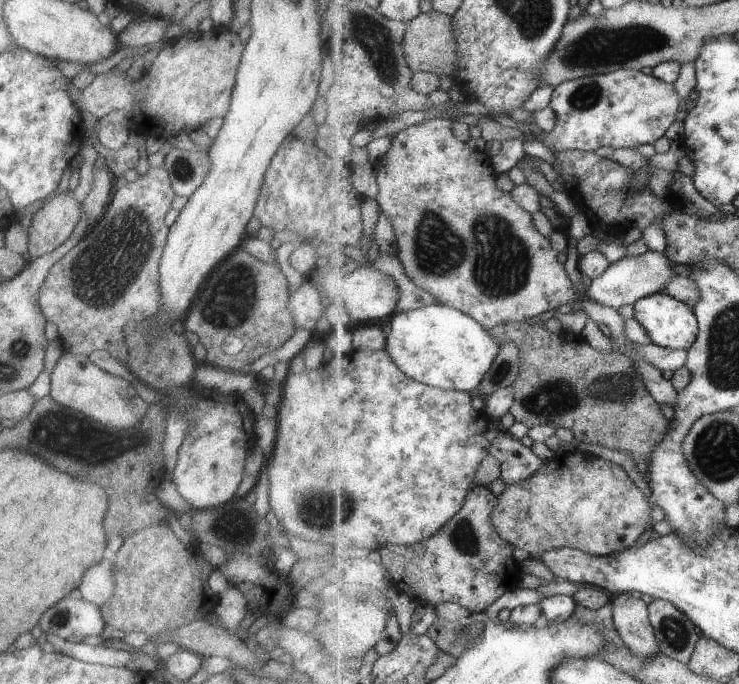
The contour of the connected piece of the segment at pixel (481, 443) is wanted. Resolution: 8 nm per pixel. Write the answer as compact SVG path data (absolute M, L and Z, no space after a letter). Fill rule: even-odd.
M345 348L345 356L341 359L339 353L327 362L321 361L323 366L319 366L319 361L313 360L308 362L302 367L293 367L288 372L287 376L281 383L282 400L276 410L276 432L277 436L275 439L275 446L273 446L273 452L271 453L270 459L265 462L265 471L267 474L267 482L269 483L269 509L275 515L278 521L279 528L286 536L296 537L297 539L302 539L305 541L314 541L321 543L322 545L327 545L336 554L340 549L351 546L363 546L370 547L373 550L380 550L382 547L391 545L409 545L418 544L421 540L426 540L431 536L434 536L449 520L452 520L464 506L464 501L469 495L469 492L475 488L474 479L476 478L477 470L481 465L481 462L489 455L488 449L492 444L492 441L498 436L500 432L499 423L493 422L484 410L475 410L473 408L473 394L466 391L449 391L438 387L431 387L430 385L425 385L415 380L411 380L407 374L401 372L401 368L395 364L392 357L387 353L386 348L381 351L369 351L363 350L353 351L350 348ZM345 498L351 498L351 502L355 506L345 506Z

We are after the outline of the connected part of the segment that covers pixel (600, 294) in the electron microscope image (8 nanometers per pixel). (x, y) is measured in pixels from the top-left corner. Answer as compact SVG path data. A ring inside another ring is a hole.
M649 250L646 254L637 257L624 256L619 261L613 262L602 276L586 280L586 291L594 302L616 310L625 305L634 306L644 297L660 292L665 284L674 278L670 262L665 252L660 251Z

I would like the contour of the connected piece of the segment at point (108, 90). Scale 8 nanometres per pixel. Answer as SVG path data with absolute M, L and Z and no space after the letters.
M212 26L208 32L204 31L195 31L189 34L183 34L177 37L175 40L167 42L165 48L161 48L155 59L152 60L151 66L146 70L139 80L134 82L128 82L125 78L125 72L118 74L117 72L110 69L108 72L97 74L94 80L87 86L81 89L81 95L79 96L79 103L76 104L77 110L81 112L81 115L85 119L100 120L105 117L108 113L112 111L124 111L129 118L129 132L137 133L140 136L157 136L157 137L169 137L174 133L178 132L187 133L193 131L194 129L199 129L203 124L205 124L210 119L214 118L223 118L225 117L226 110L228 109L229 98L235 85L235 76L237 73L237 68L240 62L240 57L243 53L243 46L239 41L238 36L235 33L232 33L228 28L219 28Z

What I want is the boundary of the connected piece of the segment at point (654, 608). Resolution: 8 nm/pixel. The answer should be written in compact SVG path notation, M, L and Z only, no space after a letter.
M648 599L648 610L662 653L688 664L703 637L694 621L673 602L664 599Z

